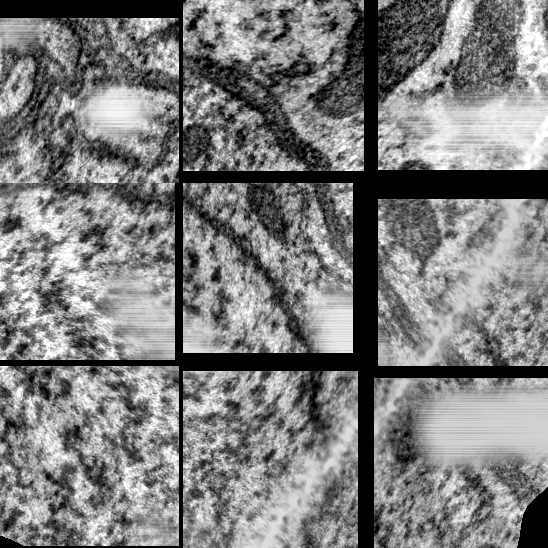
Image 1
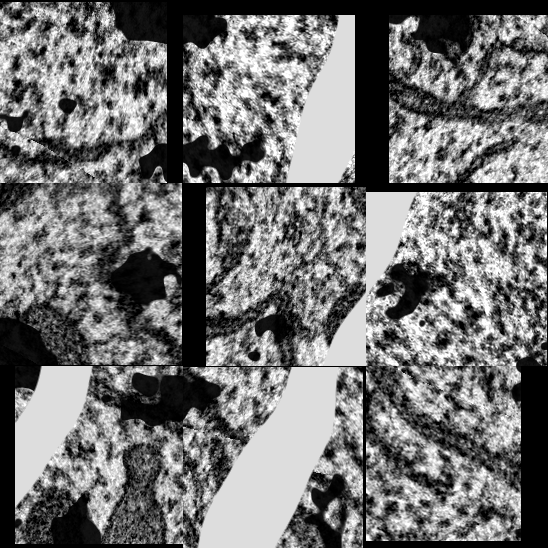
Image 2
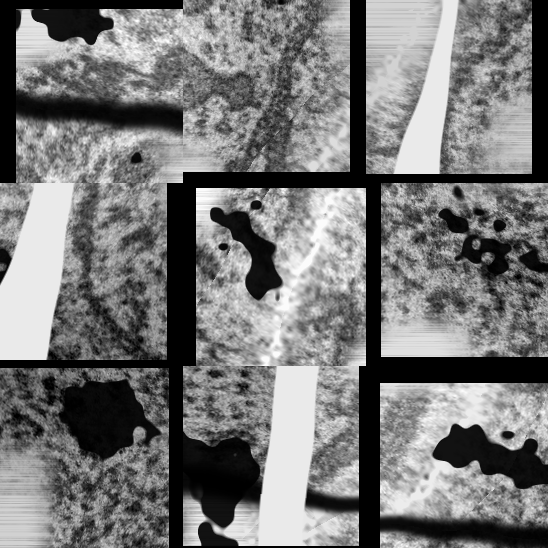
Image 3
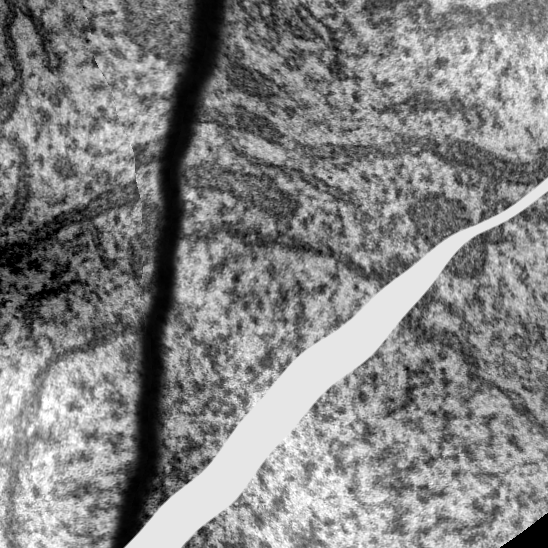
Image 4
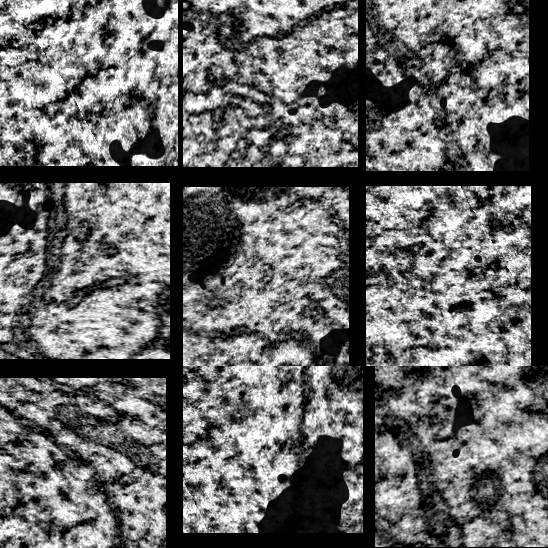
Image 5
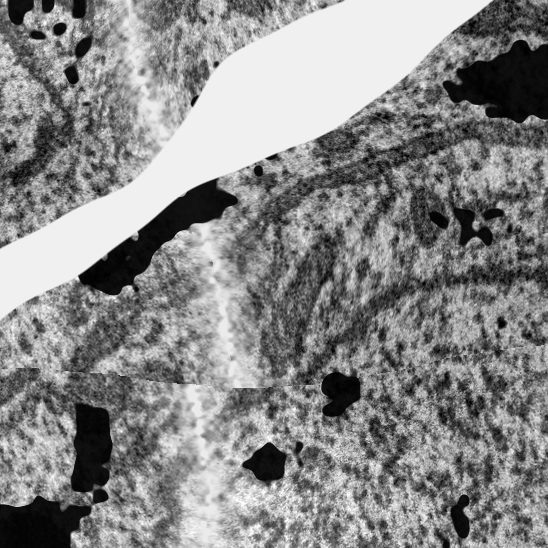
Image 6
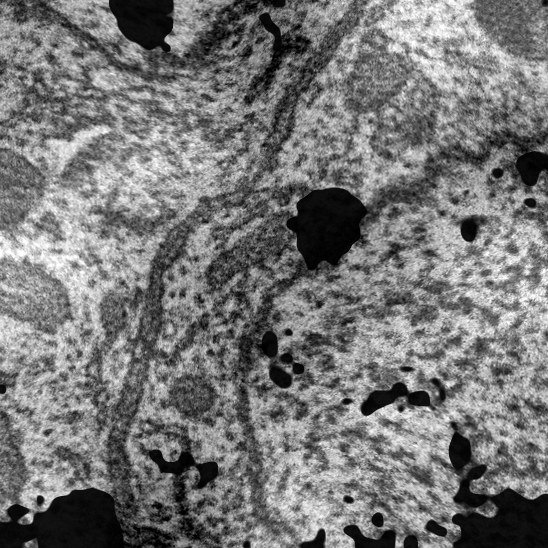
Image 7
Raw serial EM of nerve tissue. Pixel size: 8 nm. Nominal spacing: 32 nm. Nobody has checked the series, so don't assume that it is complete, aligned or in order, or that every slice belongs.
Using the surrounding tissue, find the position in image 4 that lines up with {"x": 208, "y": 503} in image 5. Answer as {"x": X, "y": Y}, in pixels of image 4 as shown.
{"x": 92, "y": 470}

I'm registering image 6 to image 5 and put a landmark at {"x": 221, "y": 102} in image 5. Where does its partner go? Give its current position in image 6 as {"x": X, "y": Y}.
{"x": 110, "y": 124}

